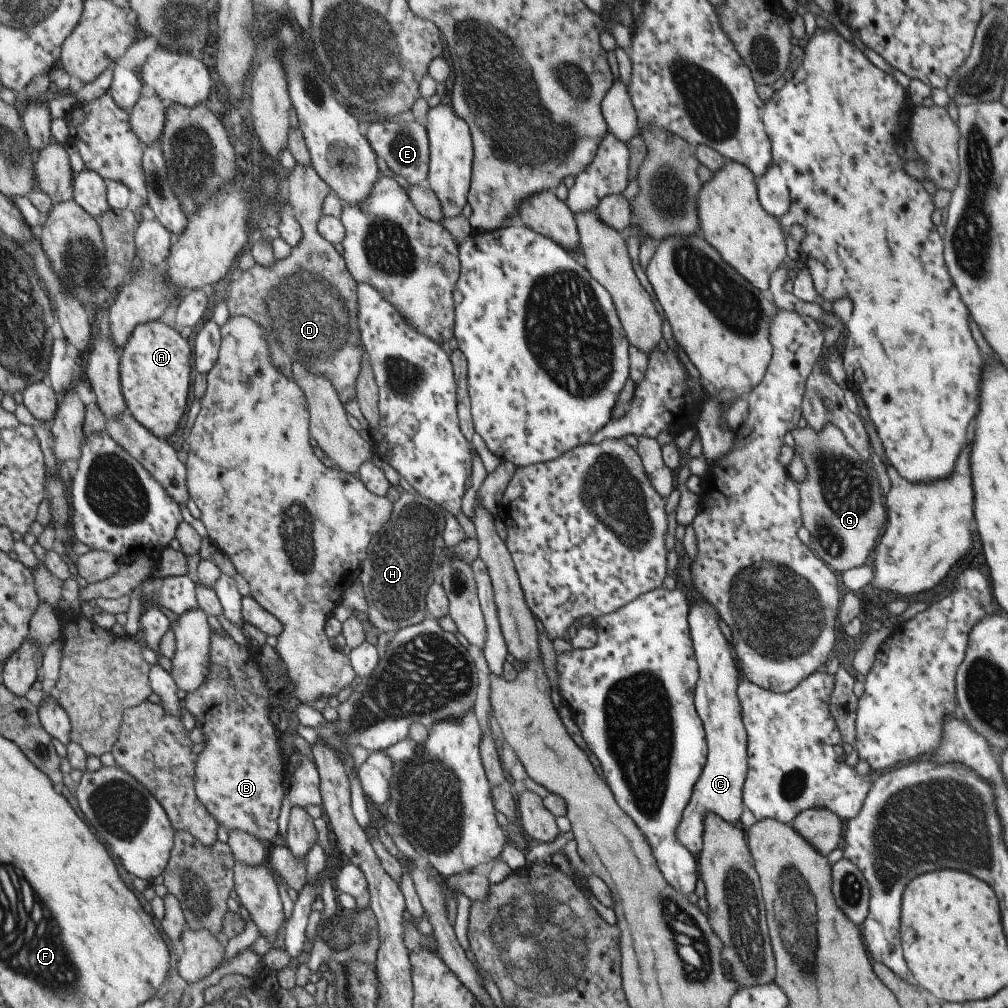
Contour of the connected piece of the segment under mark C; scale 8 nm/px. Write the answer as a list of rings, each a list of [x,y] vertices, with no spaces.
[[[693,586],[692,587],[692,592],[693,595],[695,595],[696,597],[698,597],[699,599],[695,599],[692,595],[691,598],[693,599],[692,604],[689,606],[689,610],[688,610],[688,615],[687,615],[687,622],[688,622],[688,630],[689,630],[689,638],[691,638],[691,644],[693,644],[693,654],[695,654],[695,660],[697,662],[697,666],[698,666],[698,671],[697,671],[697,684],[695,684],[695,688],[693,688],[693,704],[695,704],[695,710],[697,712],[697,716],[699,716],[699,720],[701,721],[701,724],[703,724],[703,732],[705,734],[705,740],[706,740],[706,762],[704,764],[704,767],[702,768],[701,774],[699,775],[699,778],[697,779],[697,782],[694,784],[693,787],[693,792],[691,793],[691,798],[689,799],[689,802],[687,803],[687,806],[685,806],[684,811],[682,812],[681,815],[681,820],[679,821],[679,824],[677,824],[677,828],[675,828],[675,838],[677,838],[677,842],[679,842],[679,844],[681,844],[681,846],[685,846],[685,848],[687,848],[687,850],[689,850],[689,854],[692,854],[694,857],[697,858],[700,849],[702,848],[702,834],[703,834],[703,816],[705,816],[705,814],[707,814],[707,812],[713,812],[713,814],[717,814],[717,816],[719,816],[719,818],[722,818],[722,820],[725,820],[725,822],[727,822],[727,824],[738,824],[739,823],[739,816],[741,816],[741,812],[743,812],[744,809],[744,804],[743,804],[743,800],[742,800],[742,786],[743,786],[743,781],[745,780],[745,775],[746,775],[746,744],[747,744],[747,734],[745,732],[745,728],[743,728],[743,724],[742,724],[742,720],[741,720],[741,706],[739,706],[739,700],[737,700],[737,694],[735,694],[735,690],[737,690],[737,685],[739,684],[738,682],[738,670],[737,670],[737,666],[733,666],[733,658],[731,658],[731,656],[733,656],[733,654],[731,654],[731,648],[729,648],[729,646],[727,646],[727,642],[725,642],[725,638],[723,638],[723,636],[721,636],[721,632],[719,632],[719,628],[717,628],[717,620],[719,620],[719,614],[717,614],[717,612],[715,612],[715,608],[713,608],[713,606],[711,606],[711,604],[709,604],[709,602],[707,602],[707,600],[703,600],[703,598],[701,598],[701,596],[699,596],[699,594],[697,594],[697,592],[695,592],[695,590],[693,590]]]

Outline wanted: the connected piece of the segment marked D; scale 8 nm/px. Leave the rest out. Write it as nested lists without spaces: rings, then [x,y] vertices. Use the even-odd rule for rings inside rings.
[[[295,164],[287,173],[287,199],[291,206],[302,235],[297,246],[291,248],[289,256],[275,261],[271,266],[261,266],[255,263],[248,270],[241,271],[237,280],[229,283],[225,304],[229,316],[247,316],[261,324],[267,350],[271,356],[271,366],[283,374],[285,378],[292,378],[293,364],[305,364],[311,376],[325,376],[329,378],[341,404],[355,399],[355,380],[361,368],[362,344],[359,340],[357,326],[356,282],[346,269],[343,257],[335,251],[317,232],[317,221],[321,215],[321,204],[329,194],[330,188],[317,176],[311,166]]]

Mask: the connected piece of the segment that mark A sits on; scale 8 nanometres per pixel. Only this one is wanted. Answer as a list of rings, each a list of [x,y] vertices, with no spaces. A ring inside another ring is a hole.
[[[158,322],[137,324],[119,352],[120,391],[130,415],[151,434],[163,439],[177,430],[189,388],[191,348],[173,328]]]

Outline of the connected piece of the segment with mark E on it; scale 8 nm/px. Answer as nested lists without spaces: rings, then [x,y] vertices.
[[[403,117],[373,122],[368,124],[365,137],[374,154],[383,159],[395,176],[401,176],[409,185],[428,186],[428,138],[424,125],[415,122],[415,119],[405,120]]]

